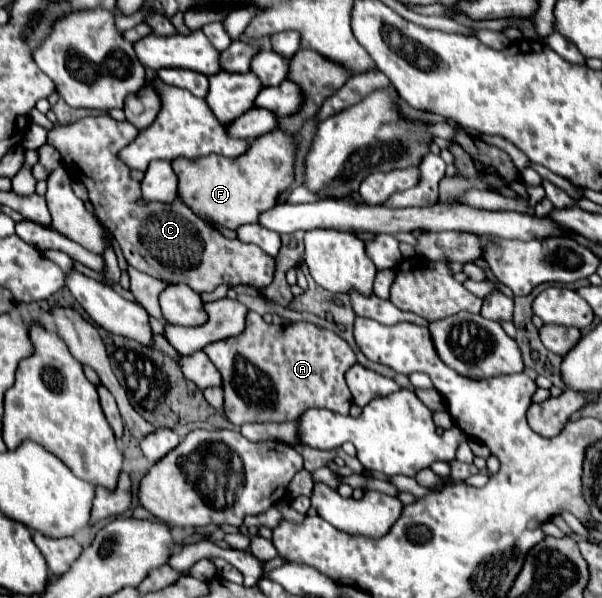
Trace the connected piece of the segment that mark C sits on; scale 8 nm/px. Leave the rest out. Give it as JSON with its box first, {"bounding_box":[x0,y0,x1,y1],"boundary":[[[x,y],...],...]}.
{"bounding_box":[47,115,275,293],"boundary":[[[99,115],[77,119],[65,127],[57,125],[47,135],[47,143],[57,147],[63,155],[63,165],[71,179],[87,187],[97,217],[119,243],[127,263],[157,279],[191,285],[197,293],[213,291],[219,285],[267,287],[273,281],[275,259],[261,251],[261,247],[223,237],[197,219],[179,199],[169,207],[159,203],[149,203],[149,207],[137,205],[141,195],[139,183],[129,177],[129,167],[117,159],[119,151],[129,145],[137,133],[139,131],[127,121],[119,123],[109,115]]]}

